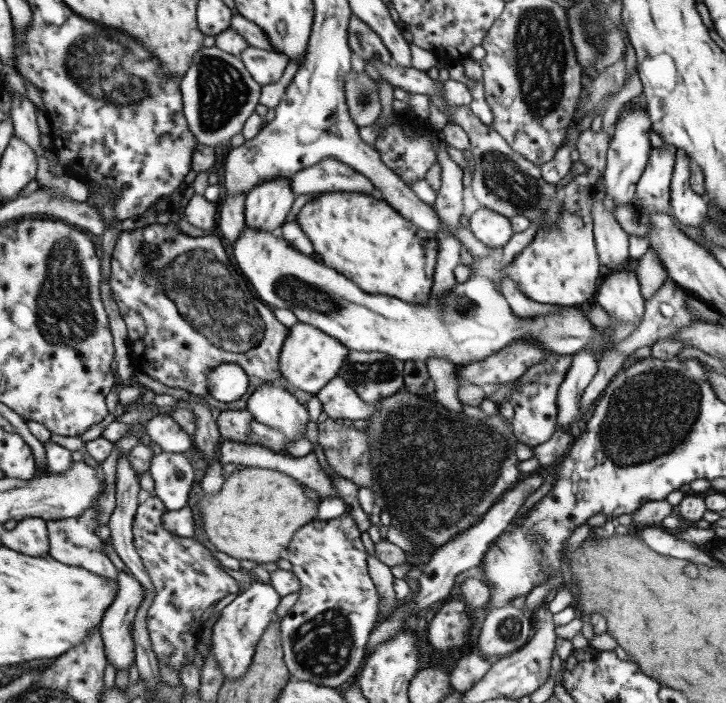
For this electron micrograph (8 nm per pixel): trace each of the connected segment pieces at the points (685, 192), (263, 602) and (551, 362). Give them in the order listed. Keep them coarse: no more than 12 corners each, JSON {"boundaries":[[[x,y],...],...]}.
{"boundaries":[[[686,151],[674,154],[669,206],[686,226],[701,226],[708,204],[690,185]],[[250,588],[212,626],[211,653],[226,681],[246,675],[281,597]],[[573,355],[530,365],[510,394],[511,427],[534,448],[556,432]]]}

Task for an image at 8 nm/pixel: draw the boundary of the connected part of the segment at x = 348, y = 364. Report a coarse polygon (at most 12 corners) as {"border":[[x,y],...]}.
{"border":[[349,349],[337,376],[374,405],[404,389],[404,359]]}

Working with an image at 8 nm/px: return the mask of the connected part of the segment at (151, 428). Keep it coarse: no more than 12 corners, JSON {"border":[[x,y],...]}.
{"border":[[170,414],[144,424],[157,450],[183,453],[193,444]]}

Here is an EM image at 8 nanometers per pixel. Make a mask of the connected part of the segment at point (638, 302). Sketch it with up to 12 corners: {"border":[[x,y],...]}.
{"border":[[632,272],[605,273],[594,296],[615,324],[644,318]]}

